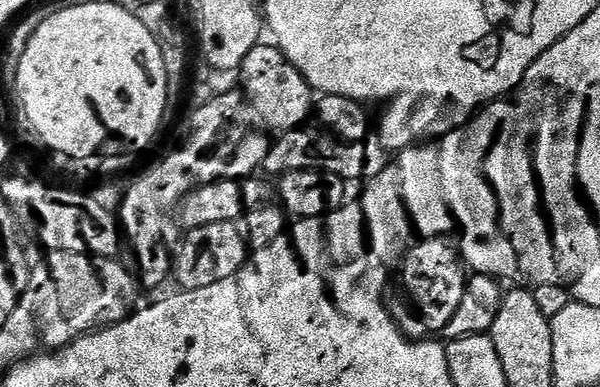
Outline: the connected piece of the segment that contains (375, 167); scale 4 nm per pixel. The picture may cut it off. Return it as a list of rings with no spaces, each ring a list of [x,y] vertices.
[[[306,125],[296,127],[293,131],[286,131],[278,139],[281,140],[278,143],[276,140],[270,146],[263,164],[264,174],[269,177],[280,177],[292,171],[322,171],[335,173],[346,181],[353,179],[368,181],[383,173],[383,169],[387,169],[391,162],[391,152],[376,137],[370,137],[364,143],[344,143],[324,129]]]

